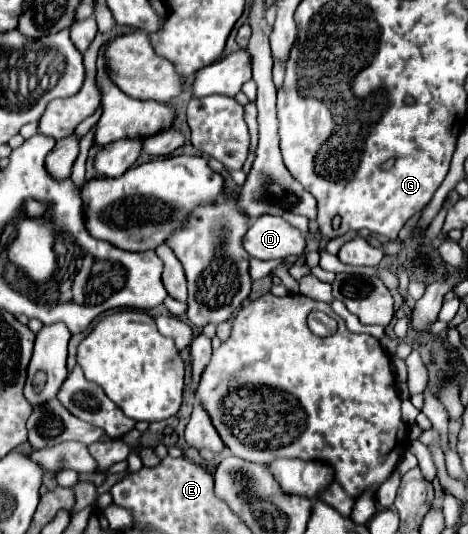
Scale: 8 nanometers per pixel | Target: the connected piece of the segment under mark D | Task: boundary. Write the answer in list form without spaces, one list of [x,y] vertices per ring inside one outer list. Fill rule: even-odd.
[[[264,214],[248,228],[242,246],[252,258],[284,260],[288,256],[300,256],[306,240],[302,232],[290,226],[282,216]]]

